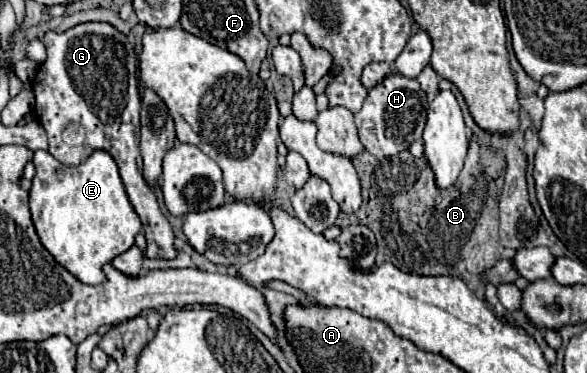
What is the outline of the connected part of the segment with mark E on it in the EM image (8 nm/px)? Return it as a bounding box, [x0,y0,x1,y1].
[29,150,143,286]

